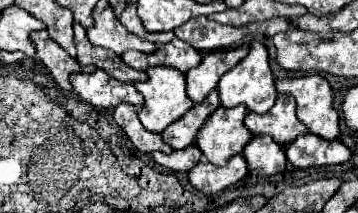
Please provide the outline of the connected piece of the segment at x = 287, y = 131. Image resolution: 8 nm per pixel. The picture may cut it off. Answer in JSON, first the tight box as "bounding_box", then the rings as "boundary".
{"bounding_box":[245,94,309,146],"boundary":[[[279,94],[275,106],[267,114],[263,114],[263,116],[247,114],[245,126],[255,136],[269,134],[281,146],[291,144],[297,136],[309,134],[307,126],[303,126],[303,122],[299,122],[299,118],[295,116],[295,98],[291,98],[287,94]]]}

